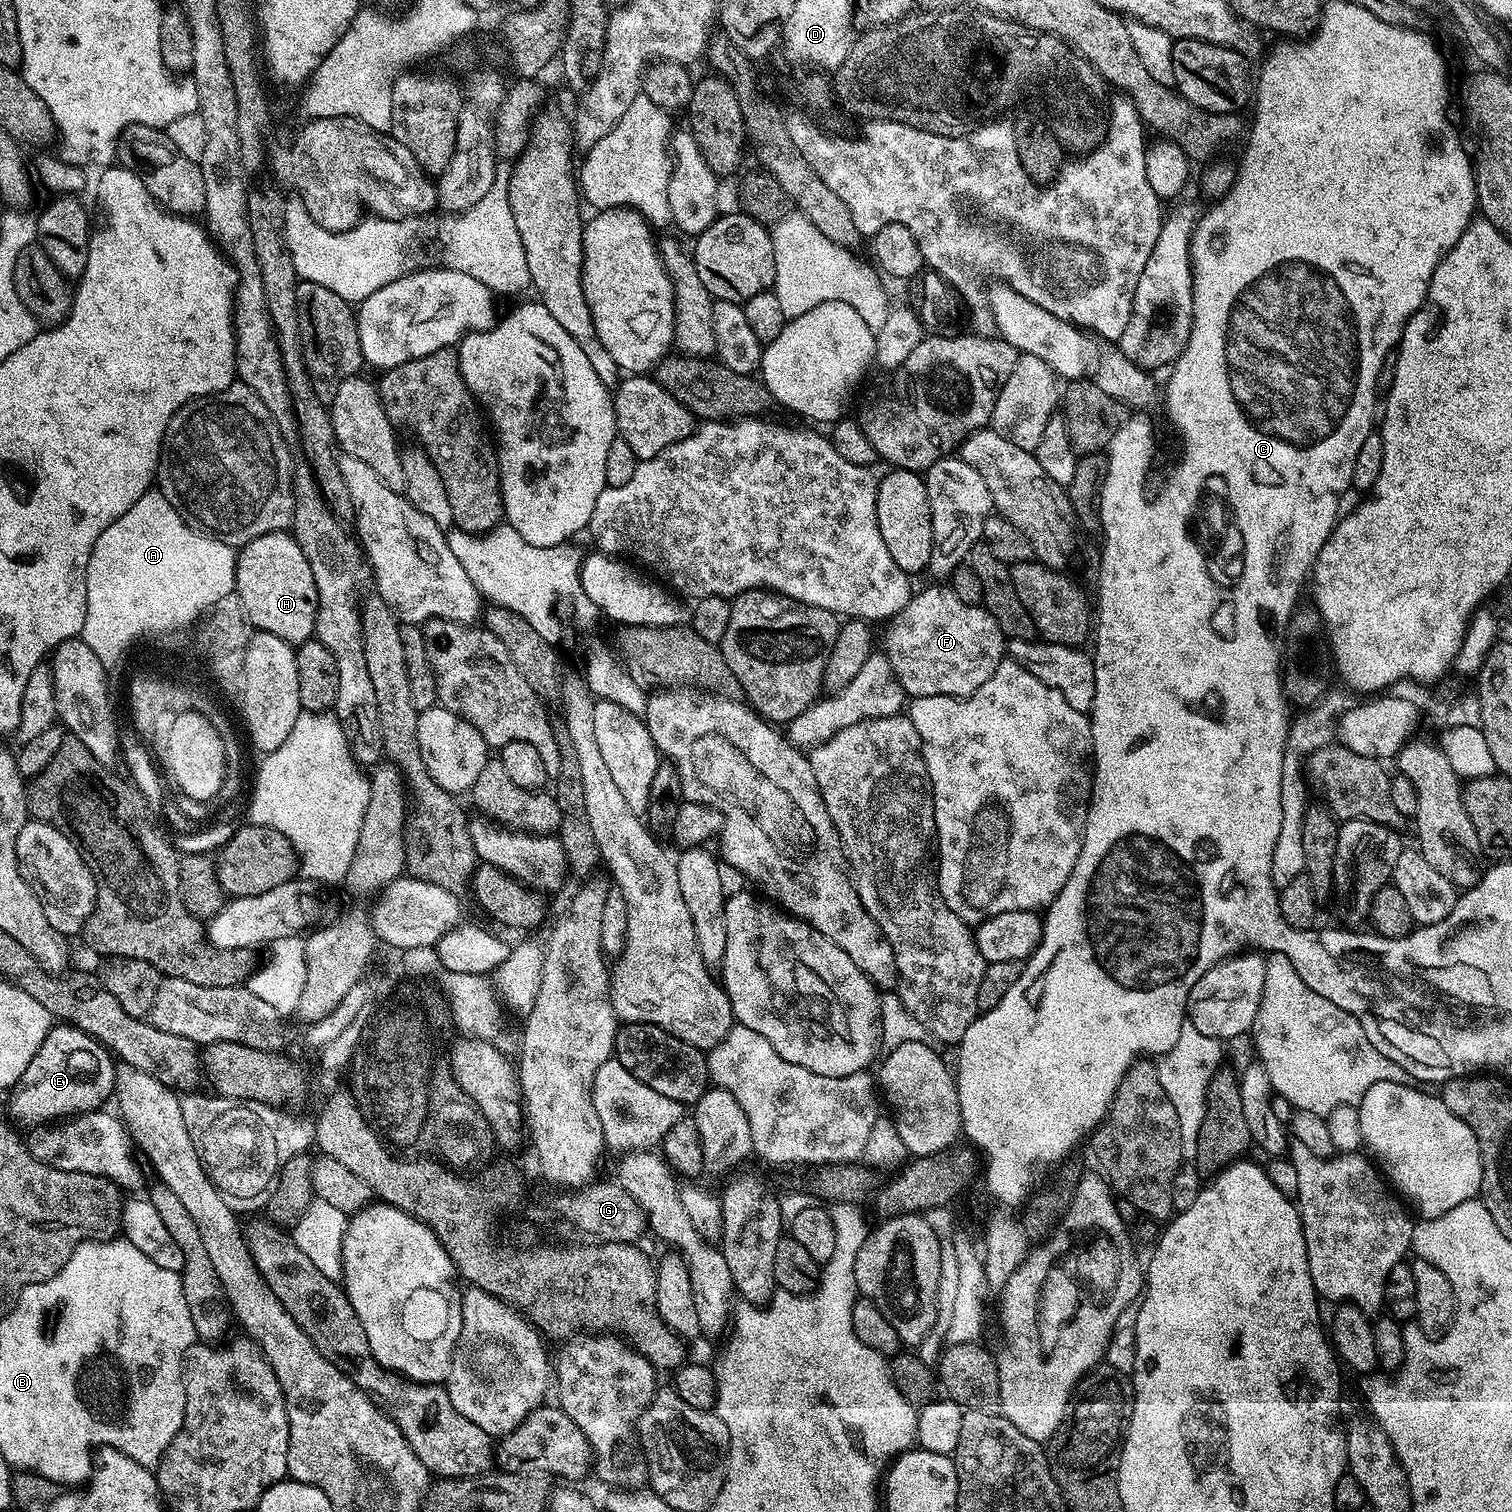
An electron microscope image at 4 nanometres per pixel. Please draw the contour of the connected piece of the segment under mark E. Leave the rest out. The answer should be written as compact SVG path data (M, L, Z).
M57 1023L46 1034L42 1046L38 1046L38 1054L34 1054L34 1058L30 1058L30 1066L26 1066L16 1087L11 1089L10 1110L24 1120L42 1120L41 1122L44 1122L55 1117L52 1116L54 1114L68 1116L103 1109L107 1105L104 1103L107 1100L109 1103L110 1097L116 1091L117 1067L117 1061L112 1053L94 1037L87 1036L82 1030L69 1023Z

